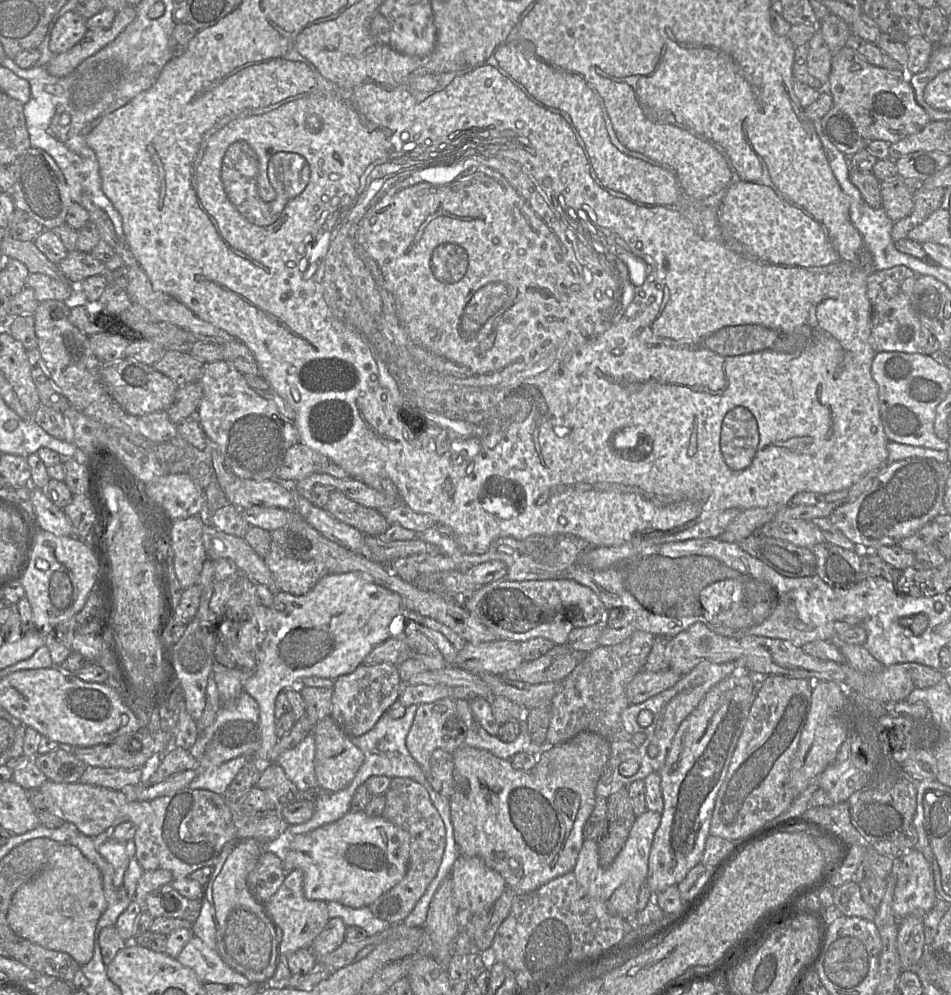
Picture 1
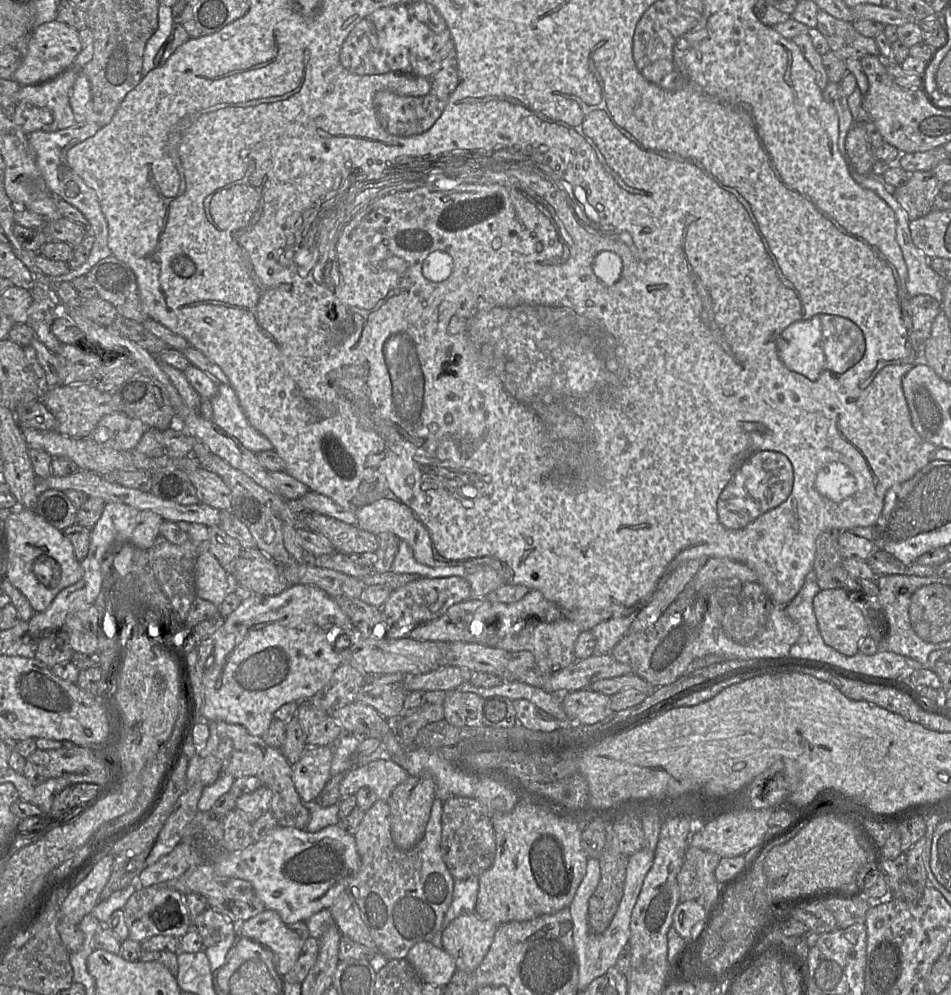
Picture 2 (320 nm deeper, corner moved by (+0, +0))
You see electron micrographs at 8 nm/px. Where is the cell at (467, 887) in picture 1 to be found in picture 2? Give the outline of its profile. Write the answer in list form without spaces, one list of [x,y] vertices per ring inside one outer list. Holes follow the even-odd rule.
[[[475,913],[462,914],[442,932],[442,948],[451,955],[456,969],[475,972],[482,963],[497,925],[480,919]]]

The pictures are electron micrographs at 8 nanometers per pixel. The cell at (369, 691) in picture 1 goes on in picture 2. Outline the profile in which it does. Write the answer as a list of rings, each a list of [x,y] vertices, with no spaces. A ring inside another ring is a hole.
[[[457,576],[419,578],[392,590],[389,598],[381,607],[382,620],[386,625],[385,637],[394,640],[409,637],[410,632],[417,626],[441,617],[451,606],[469,598],[469,583]]]

